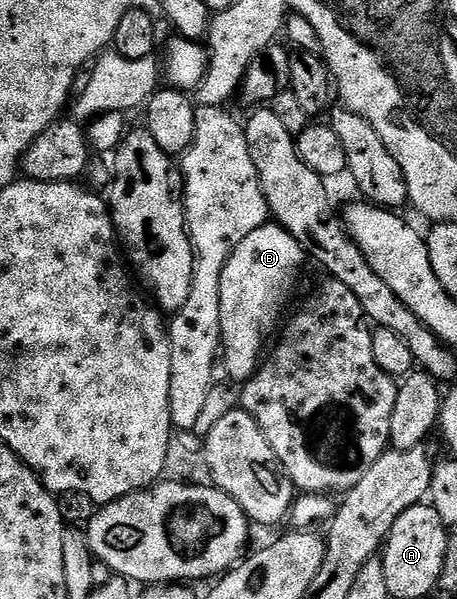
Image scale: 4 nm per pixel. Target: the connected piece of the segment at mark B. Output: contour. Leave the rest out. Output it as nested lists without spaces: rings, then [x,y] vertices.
[[[273,222],[260,226],[260,230],[252,230],[252,234],[232,250],[224,274],[220,274],[220,356],[224,364],[226,360],[226,372],[232,379],[245,382],[254,377],[267,347],[266,339],[274,327],[279,327],[278,319],[298,284],[302,263],[307,260],[300,242]]]

